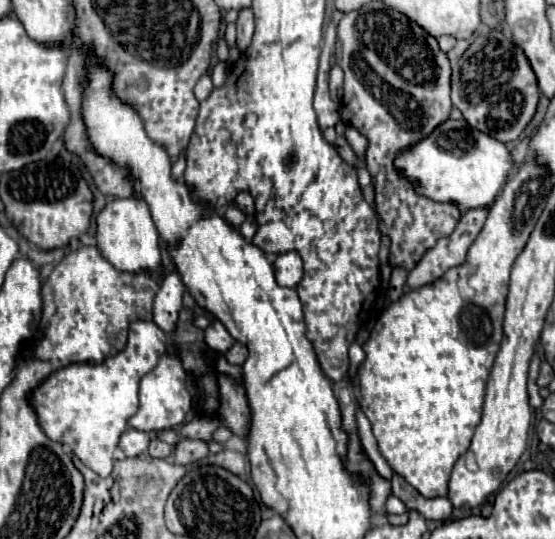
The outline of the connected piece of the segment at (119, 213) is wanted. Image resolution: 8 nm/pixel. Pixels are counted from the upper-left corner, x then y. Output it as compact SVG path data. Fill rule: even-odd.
M121 198L107 202L107 206L97 216L97 248L101 254L121 272L161 272L161 250L159 250L159 234L151 220L149 208L143 200L137 198Z

